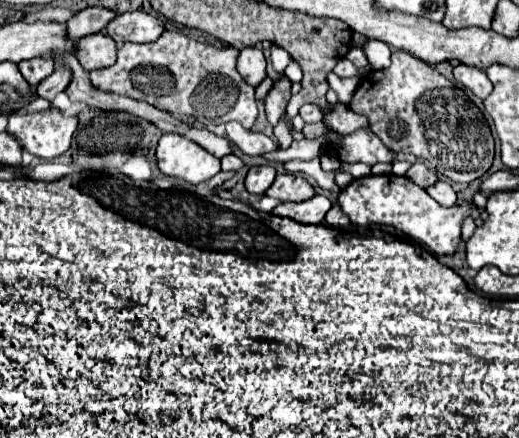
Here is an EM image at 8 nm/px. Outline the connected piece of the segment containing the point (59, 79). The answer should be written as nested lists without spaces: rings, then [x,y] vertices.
[[[57,67],[47,79],[43,79],[39,83],[39,97],[47,99],[47,101],[53,101],[57,93],[65,91],[69,81],[71,81],[71,71],[67,67]]]

